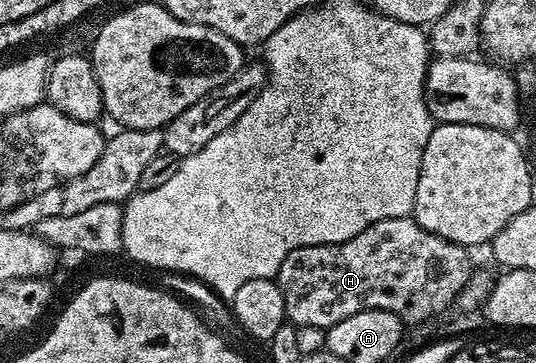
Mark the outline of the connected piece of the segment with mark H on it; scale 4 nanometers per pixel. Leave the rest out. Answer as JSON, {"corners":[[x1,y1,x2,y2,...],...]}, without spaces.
{"corners":[[411,216,395,217,394,219,382,219,378,223,366,227,366,231,358,231,358,235,354,235,354,239,346,239,342,243,311,245,310,247,298,247,298,251,290,251,290,255,286,255,286,259,282,259,282,267,276,273,274,280,282,291,284,316,291,324,297,327,305,325,306,327,318,327,327,330,334,323,342,323,342,319,350,319,350,315,358,315,358,311,366,311,367,309,390,311,394,315,398,315,400,320,409,326,420,325,423,321,428,321,431,317,438,316,447,305,451,306,455,302,457,295,462,291,462,287,466,287,466,283,474,272,472,257,468,253,471,252,465,246,453,241,447,241,430,231,426,231]]}

